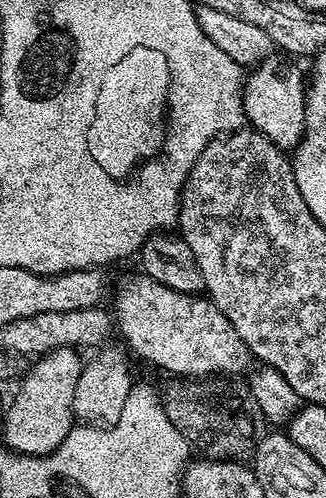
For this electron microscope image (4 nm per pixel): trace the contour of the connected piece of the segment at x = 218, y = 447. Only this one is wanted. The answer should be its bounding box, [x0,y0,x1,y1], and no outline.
[160,377,267,460]

